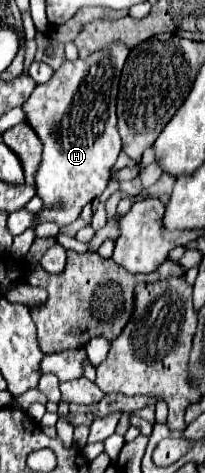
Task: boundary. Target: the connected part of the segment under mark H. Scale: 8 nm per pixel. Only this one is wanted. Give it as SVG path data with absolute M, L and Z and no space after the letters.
M113 44L93 52L87 60L65 60L49 82L35 86L25 102L27 122L43 142L43 160L35 182L37 196L45 206L37 212L31 228L41 222L57 222L59 226L71 224L81 208L105 190L111 176L109 172L121 150L115 100L127 54L129 48Z

